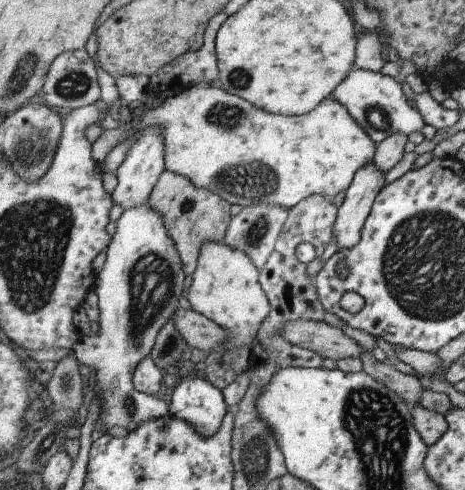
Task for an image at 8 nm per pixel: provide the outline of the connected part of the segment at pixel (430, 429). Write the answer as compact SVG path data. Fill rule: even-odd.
M419 403L411 406L410 419L426 446L434 445L447 428L447 420L442 414L424 409Z

